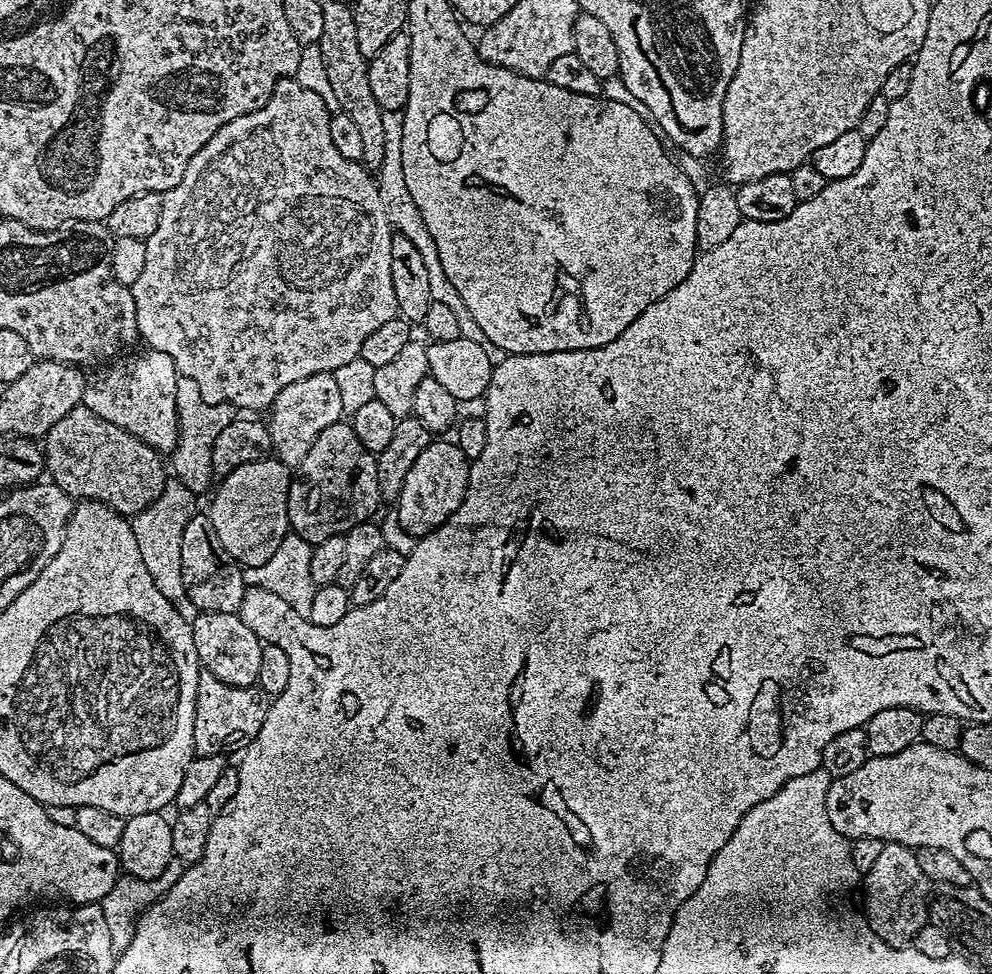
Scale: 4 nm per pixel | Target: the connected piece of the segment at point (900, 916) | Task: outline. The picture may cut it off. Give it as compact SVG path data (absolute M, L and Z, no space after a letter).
M885 843L882 854L874 866L863 873L864 908L862 915L868 922L868 929L887 944L903 945L911 941L930 920L930 882L922 874L913 849L901 844Z

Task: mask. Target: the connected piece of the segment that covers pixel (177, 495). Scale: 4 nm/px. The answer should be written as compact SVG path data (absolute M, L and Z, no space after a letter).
M172 478L165 483L162 494L158 494L158 498L154 498L146 510L130 520L134 538L138 541L138 550L142 553L142 562L146 562L150 578L154 578L154 586L162 590L163 596L172 603L174 610L178 610L178 614L182 614L182 618L189 622L198 613L194 602L188 600L186 586L182 582L182 534L185 533L190 518L197 515L196 500L197 497L189 488Z

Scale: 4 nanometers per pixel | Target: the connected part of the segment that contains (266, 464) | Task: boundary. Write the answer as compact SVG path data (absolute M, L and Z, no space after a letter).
M265 458L258 462L238 466L230 475L223 477L208 510L218 538L226 552L241 567L258 567L268 562L289 533L288 496L291 469L277 458Z

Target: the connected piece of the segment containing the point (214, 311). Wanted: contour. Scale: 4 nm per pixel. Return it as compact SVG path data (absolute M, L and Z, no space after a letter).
M294 78L279 80L274 86L272 96L266 102L266 106L262 106L253 112L247 112L242 118L234 118L234 122L222 126L222 130L218 130L214 134L214 138L210 138L210 142L206 142L206 146L202 146L202 150L198 150L198 154L194 154L194 158L190 158L190 166L186 166L186 174L182 174L182 182L178 182L178 186L174 186L169 192L163 193L162 219L158 221L158 230L154 230L154 234L150 234L150 238L144 241L146 246L146 266L143 268L138 282L130 285L134 306L138 314L140 340L147 347L158 350L162 354L170 354L177 373L183 379L194 382L194 386L198 386L198 394L202 394L202 398L206 402L211 404L230 404L237 410L243 410L243 408L263 408L263 410L268 410L271 408L272 403L275 402L280 390L285 389L292 382L301 381L302 378L309 378L319 372L334 373L340 366L345 366L352 359L359 357L362 342L366 342L366 338L369 334L374 334L374 330L378 330L378 326L383 326L384 323L397 319L398 309L394 298L394 282L390 279L390 258L392 257L394 231L391 225L388 224L387 212L380 197L380 188L374 179L373 173L365 168L361 161L351 161L349 158L344 158L341 151L334 146L333 139L330 138L330 120L330 104L318 94L300 85Z

